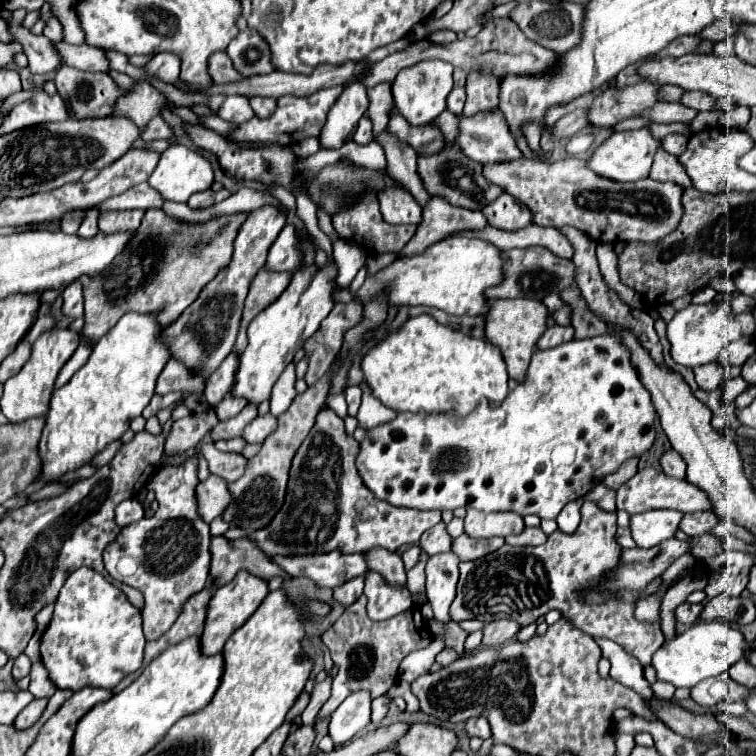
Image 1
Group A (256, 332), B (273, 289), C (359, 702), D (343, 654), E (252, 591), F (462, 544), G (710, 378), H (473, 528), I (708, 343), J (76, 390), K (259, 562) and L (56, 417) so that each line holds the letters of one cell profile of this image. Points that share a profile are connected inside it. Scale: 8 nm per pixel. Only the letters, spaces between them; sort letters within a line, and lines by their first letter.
A
B
C
D
E
F
G
H
I
J L
K

